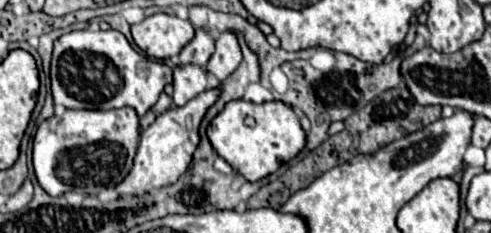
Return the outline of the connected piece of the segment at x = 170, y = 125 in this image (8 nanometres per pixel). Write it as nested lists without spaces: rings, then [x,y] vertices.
[[[212,86],[204,92],[200,92],[196,98],[192,98],[184,106],[172,106],[166,112],[162,112],[142,134],[140,134],[140,148],[136,152],[136,164],[132,166],[132,172],[116,186],[120,196],[134,196],[140,190],[150,188],[162,188],[174,184],[190,166],[192,156],[200,144],[200,124],[206,116],[208,108],[220,98],[222,88]]]

